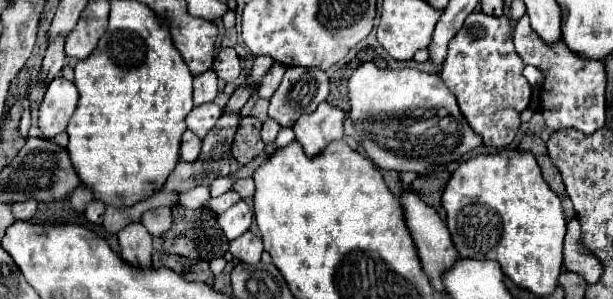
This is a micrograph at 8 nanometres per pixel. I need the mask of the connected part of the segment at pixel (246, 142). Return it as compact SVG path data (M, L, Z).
M256 116L240 118L234 144L232 144L232 156L238 160L238 164L248 164L252 158L264 152L266 144L260 138L260 128L262 122Z

